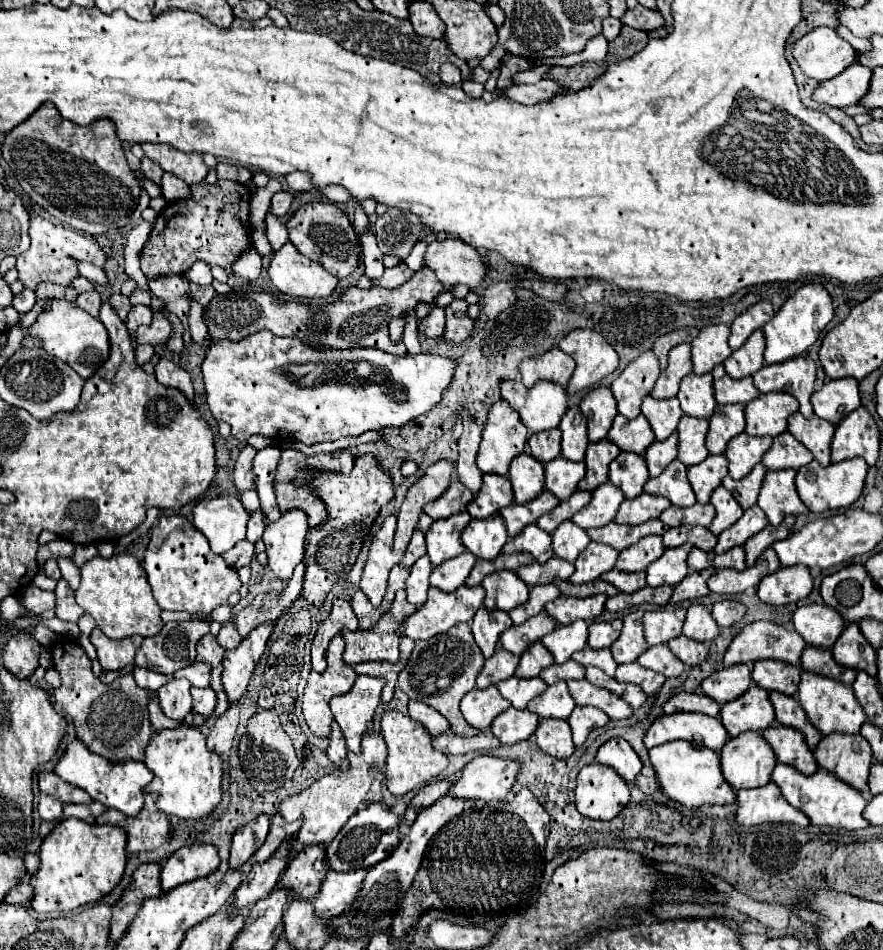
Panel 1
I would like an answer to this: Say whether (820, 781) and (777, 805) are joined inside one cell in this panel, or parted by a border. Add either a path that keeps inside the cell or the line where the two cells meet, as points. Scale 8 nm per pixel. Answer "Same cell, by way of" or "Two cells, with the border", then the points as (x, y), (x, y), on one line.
Two cells, with the border (771, 782), (778, 785), (784, 799), (790, 805), (793, 805), (810, 818), (811, 826)

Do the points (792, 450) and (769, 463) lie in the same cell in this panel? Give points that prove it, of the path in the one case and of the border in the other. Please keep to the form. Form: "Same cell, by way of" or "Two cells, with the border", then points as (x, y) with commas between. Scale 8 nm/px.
Same cell, by way of (786, 462)

